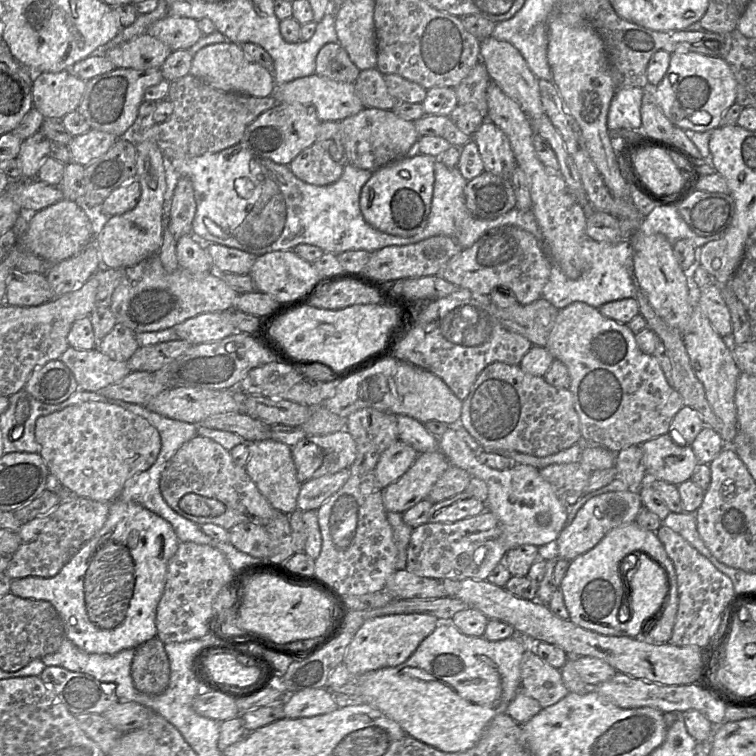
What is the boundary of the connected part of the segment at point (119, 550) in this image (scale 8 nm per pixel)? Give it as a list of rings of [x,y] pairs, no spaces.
[[[116,498],[110,502],[103,527],[55,576],[12,579],[10,593],[21,598],[50,602],[63,621],[65,637],[87,653],[114,654],[137,648],[157,636],[157,607],[165,589],[168,561],[176,553],[179,543],[168,521],[140,504]]]

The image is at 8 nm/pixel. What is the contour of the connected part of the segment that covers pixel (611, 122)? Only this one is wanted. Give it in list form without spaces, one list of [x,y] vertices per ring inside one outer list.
[[[641,88],[617,89],[613,96],[607,116],[609,132],[619,129],[639,129],[641,127]]]

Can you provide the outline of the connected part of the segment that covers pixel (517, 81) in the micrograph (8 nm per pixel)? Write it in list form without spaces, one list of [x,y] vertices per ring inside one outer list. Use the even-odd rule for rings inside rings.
[[[492,36],[480,40],[480,61],[485,65],[491,81],[515,101],[528,118],[540,118],[544,114],[539,79],[534,76],[520,52],[513,45]]]

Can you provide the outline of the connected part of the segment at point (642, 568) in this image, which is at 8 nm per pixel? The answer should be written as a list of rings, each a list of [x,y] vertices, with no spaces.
[[[641,552],[632,554],[636,554],[638,559],[635,567],[628,571],[629,580],[627,585],[631,586],[632,593],[631,616],[626,622],[621,622],[621,631],[623,631],[626,636],[641,638],[644,623],[646,622],[646,629],[649,621],[660,613],[661,604],[666,594],[668,577],[664,568],[646,553]]]

